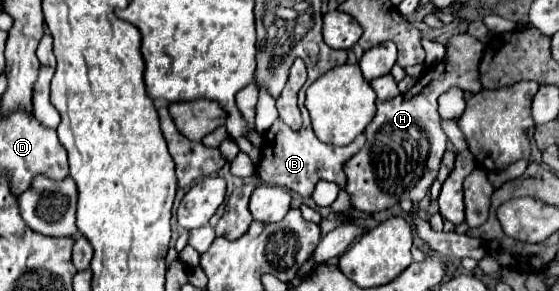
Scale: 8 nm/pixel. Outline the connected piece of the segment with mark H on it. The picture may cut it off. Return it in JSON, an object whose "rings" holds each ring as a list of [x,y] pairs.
{"rings":[[[460,33],[450,37],[444,45],[444,59],[426,69],[412,89],[390,101],[376,101],[378,111],[364,131],[364,147],[344,163],[344,173],[348,179],[346,191],[356,211],[376,213],[396,205],[402,199],[422,201],[434,183],[448,141],[440,125],[442,119],[438,115],[438,97],[452,87],[458,87],[470,95],[482,89],[478,81],[478,65],[484,55],[482,43],[468,33]]]}

